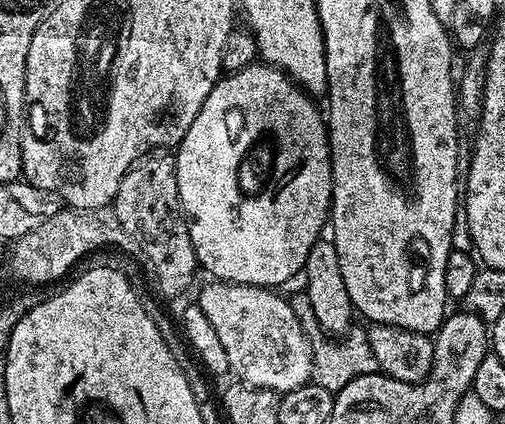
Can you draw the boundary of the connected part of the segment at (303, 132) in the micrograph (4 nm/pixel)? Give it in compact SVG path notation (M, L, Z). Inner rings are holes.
M257 62L237 72L221 75L220 80L210 90L206 102L202 102L202 110L198 110L198 118L190 122L190 130L180 140L174 152L178 198L181 210L188 223L190 241L194 246L196 263L201 269L209 272L209 277L229 284L253 284L259 288L275 289L276 284L284 284L301 275L304 263L310 250L322 239L323 230L330 220L332 211L332 151L328 145L328 126L325 113L315 104L313 97L300 85L294 83L285 72L272 64Z

